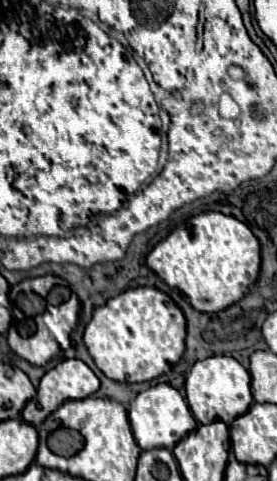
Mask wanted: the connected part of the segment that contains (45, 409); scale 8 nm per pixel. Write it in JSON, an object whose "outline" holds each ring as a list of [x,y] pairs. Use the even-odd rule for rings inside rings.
{"outline":[[[64,360],[42,376],[38,394],[26,404],[22,418],[32,426],[38,426],[62,402],[88,398],[98,386],[98,376],[82,360]]]}

